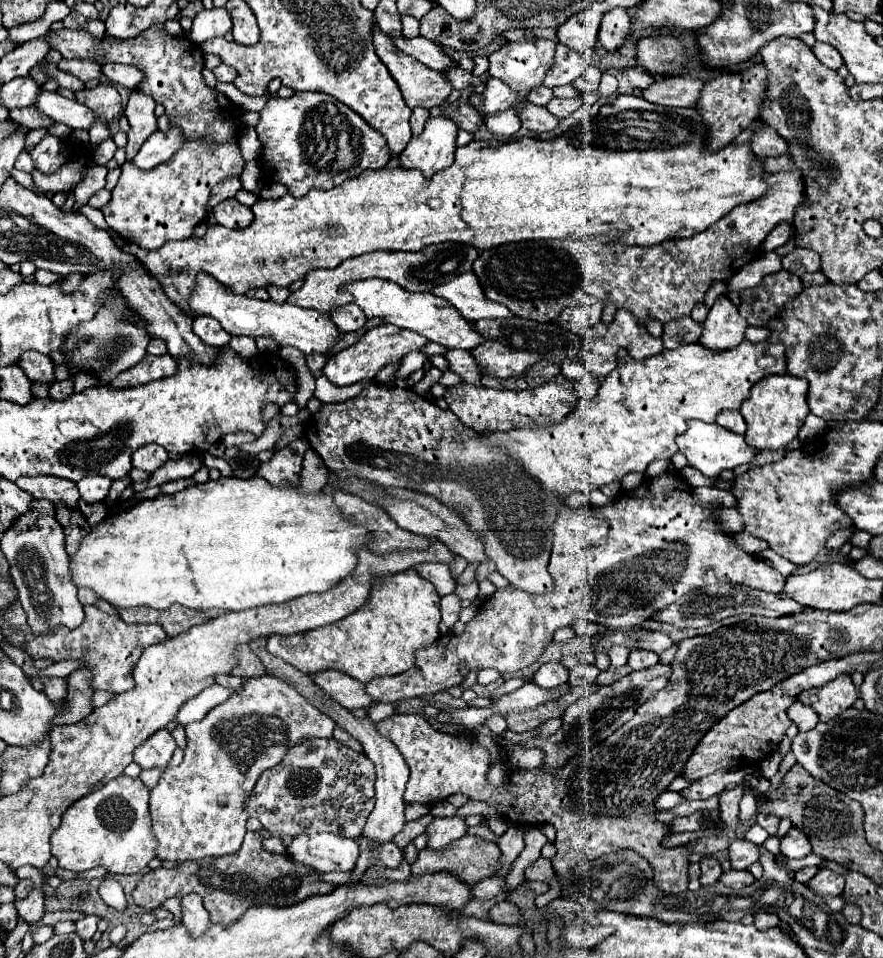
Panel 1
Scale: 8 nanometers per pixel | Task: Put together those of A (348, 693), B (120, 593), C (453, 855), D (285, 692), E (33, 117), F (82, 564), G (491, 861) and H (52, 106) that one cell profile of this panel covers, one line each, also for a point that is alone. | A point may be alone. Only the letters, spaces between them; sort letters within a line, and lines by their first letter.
A
B F
C G
D
E
H

